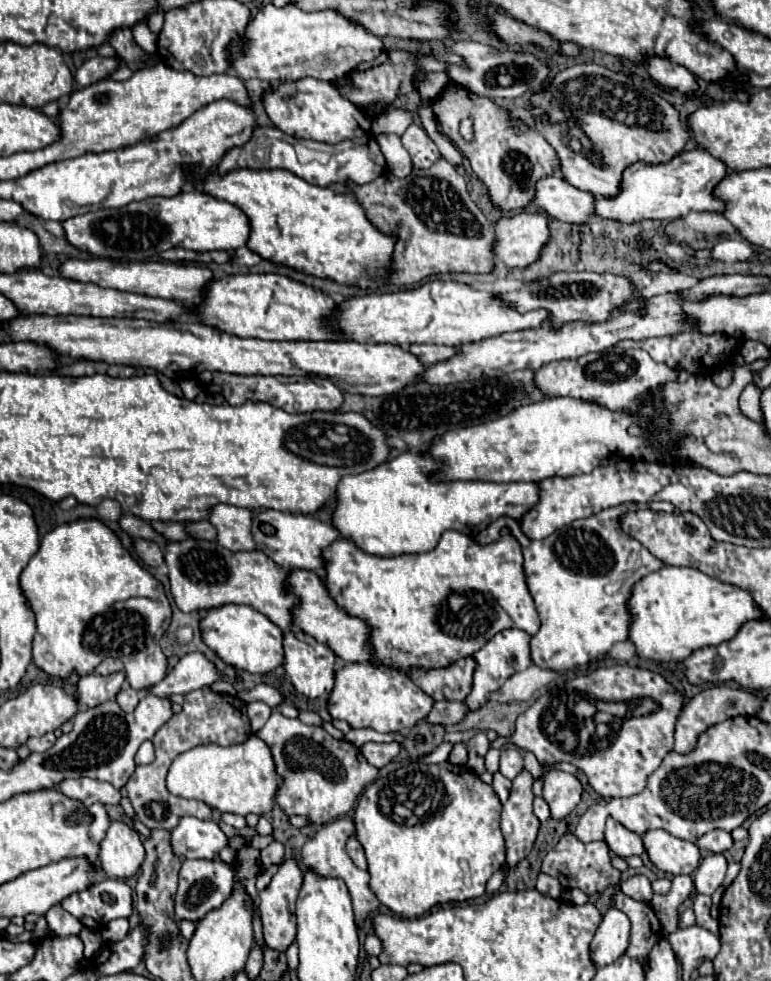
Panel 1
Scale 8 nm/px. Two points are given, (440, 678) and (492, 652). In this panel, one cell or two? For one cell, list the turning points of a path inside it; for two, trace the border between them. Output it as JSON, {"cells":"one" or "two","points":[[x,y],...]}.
{"cells":"two","points":[[464,702],[466,701],[466,698],[469,696],[471,689],[473,689],[473,675],[478,667],[478,663],[474,662],[473,656]]}

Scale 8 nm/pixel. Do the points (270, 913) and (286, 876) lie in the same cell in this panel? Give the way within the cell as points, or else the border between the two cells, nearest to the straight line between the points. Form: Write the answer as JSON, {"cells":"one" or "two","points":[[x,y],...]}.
{"cells":"one","points":[[275,894]]}

